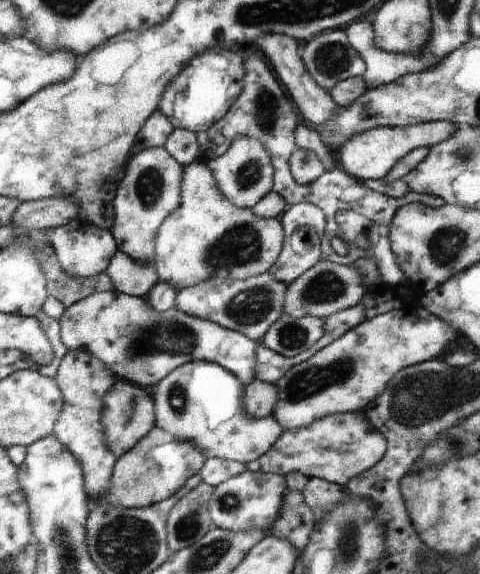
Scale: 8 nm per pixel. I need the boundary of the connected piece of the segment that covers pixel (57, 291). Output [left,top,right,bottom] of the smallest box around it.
[40,245,115,308]

